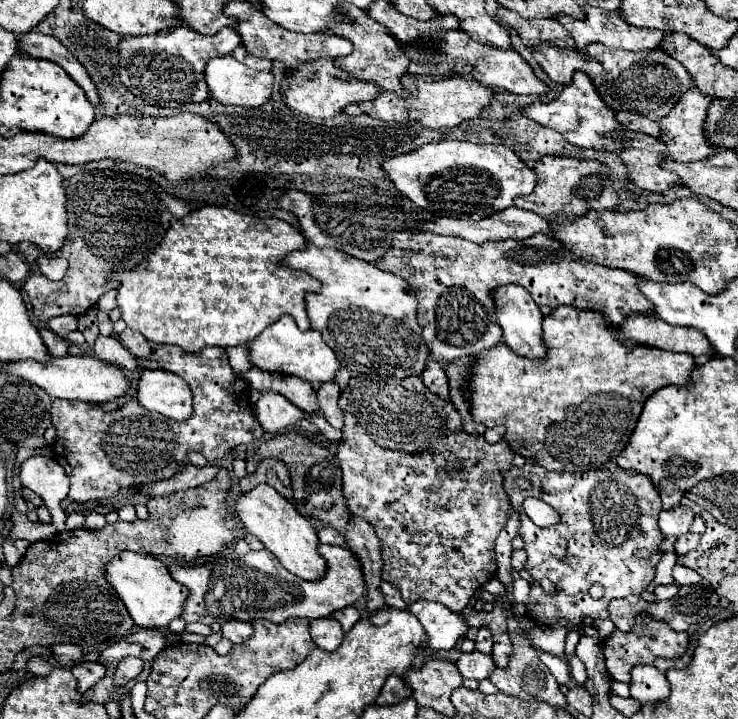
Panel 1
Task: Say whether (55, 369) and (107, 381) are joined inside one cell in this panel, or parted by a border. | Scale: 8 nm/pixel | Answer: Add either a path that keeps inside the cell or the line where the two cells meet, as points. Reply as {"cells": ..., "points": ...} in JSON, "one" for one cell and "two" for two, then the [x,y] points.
{"cells":"one","points":[[79,377]]}

